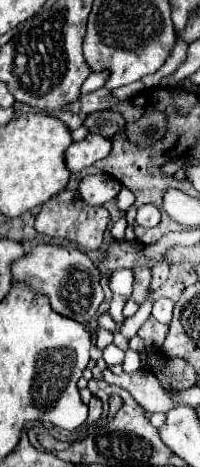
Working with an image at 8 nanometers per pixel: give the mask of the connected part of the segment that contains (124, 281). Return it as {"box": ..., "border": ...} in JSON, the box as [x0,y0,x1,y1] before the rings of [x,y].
{"box":[109,268,133,323],"border":[[[123,268],[111,271],[109,287],[113,291],[113,301],[109,307],[109,315],[115,323],[121,323],[125,317],[121,313],[125,301],[131,297],[131,285],[133,285],[133,269]]]}

